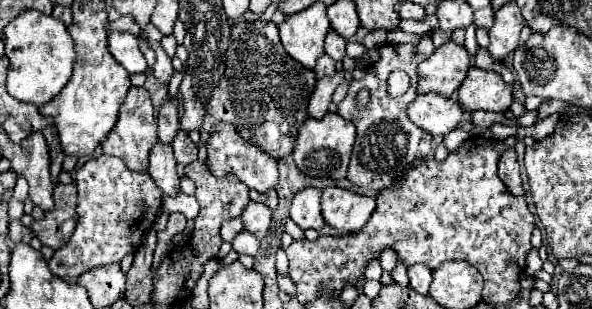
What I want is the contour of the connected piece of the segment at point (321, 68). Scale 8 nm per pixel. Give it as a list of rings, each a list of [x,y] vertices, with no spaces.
[[[321,56],[319,60],[317,60],[317,64],[315,64],[315,68],[313,68],[313,72],[317,74],[317,78],[325,78],[325,76],[333,76],[335,74],[335,64],[333,64],[333,60],[329,60],[329,56]]]

